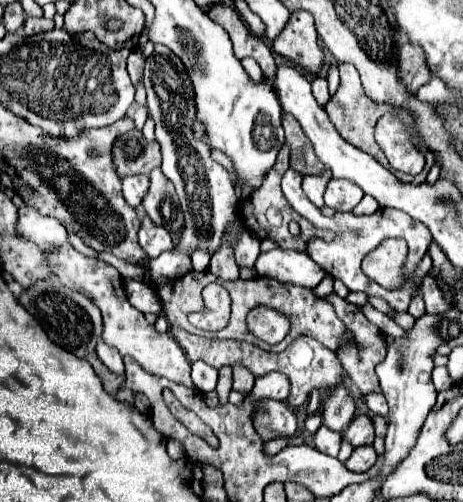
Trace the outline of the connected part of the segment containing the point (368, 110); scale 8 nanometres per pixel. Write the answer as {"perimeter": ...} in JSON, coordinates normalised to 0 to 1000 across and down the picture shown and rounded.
{"perimeter":[[[741,125],[741,129],[732,129],[732,141],[737,141],[737,169],[732,169],[728,185],[715,193],[715,201],[711,201],[706,213],[702,213],[711,237],[719,241],[719,249],[728,253],[732,269],[737,269],[745,281],[754,281],[754,285],[762,285],[767,293],[784,297],[788,305],[806,309],[827,333],[844,333],[836,317],[832,317],[832,309],[827,309],[827,301],[814,293],[814,285],[810,285],[810,277],[806,277],[810,245],[819,241],[823,229],[832,229],[832,225],[844,221],[844,217],[840,217],[840,213],[814,213],[810,205],[801,205],[801,197],[788,189],[788,177],[780,173],[775,145],[771,145],[771,137],[767,137],[762,129]]]}

